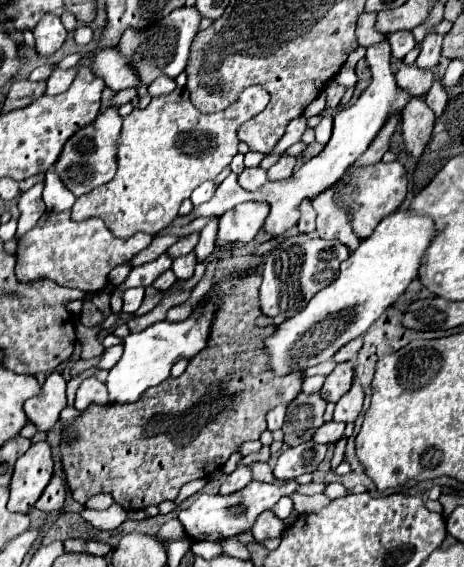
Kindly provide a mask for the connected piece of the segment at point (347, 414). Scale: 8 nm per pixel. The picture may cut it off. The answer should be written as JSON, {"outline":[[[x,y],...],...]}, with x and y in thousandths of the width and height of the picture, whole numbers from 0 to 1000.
{"outline":[[[763,667],[759,684],[724,709],[720,741],[724,744],[763,744],[780,723],[780,713],[784,713],[784,688],[780,688],[776,670]]]}

